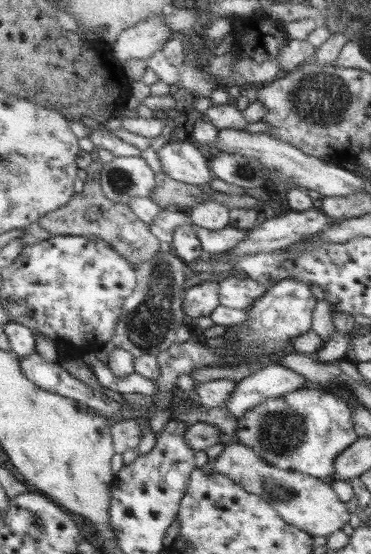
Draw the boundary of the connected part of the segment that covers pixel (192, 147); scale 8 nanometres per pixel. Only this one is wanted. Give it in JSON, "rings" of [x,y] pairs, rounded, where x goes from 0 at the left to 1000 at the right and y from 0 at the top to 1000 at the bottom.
{"rings":[[[523,253],[456,256],[426,271],[437,305],[480,327],[561,334],[577,327],[580,312],[566,301],[566,280],[534,265]]]}

